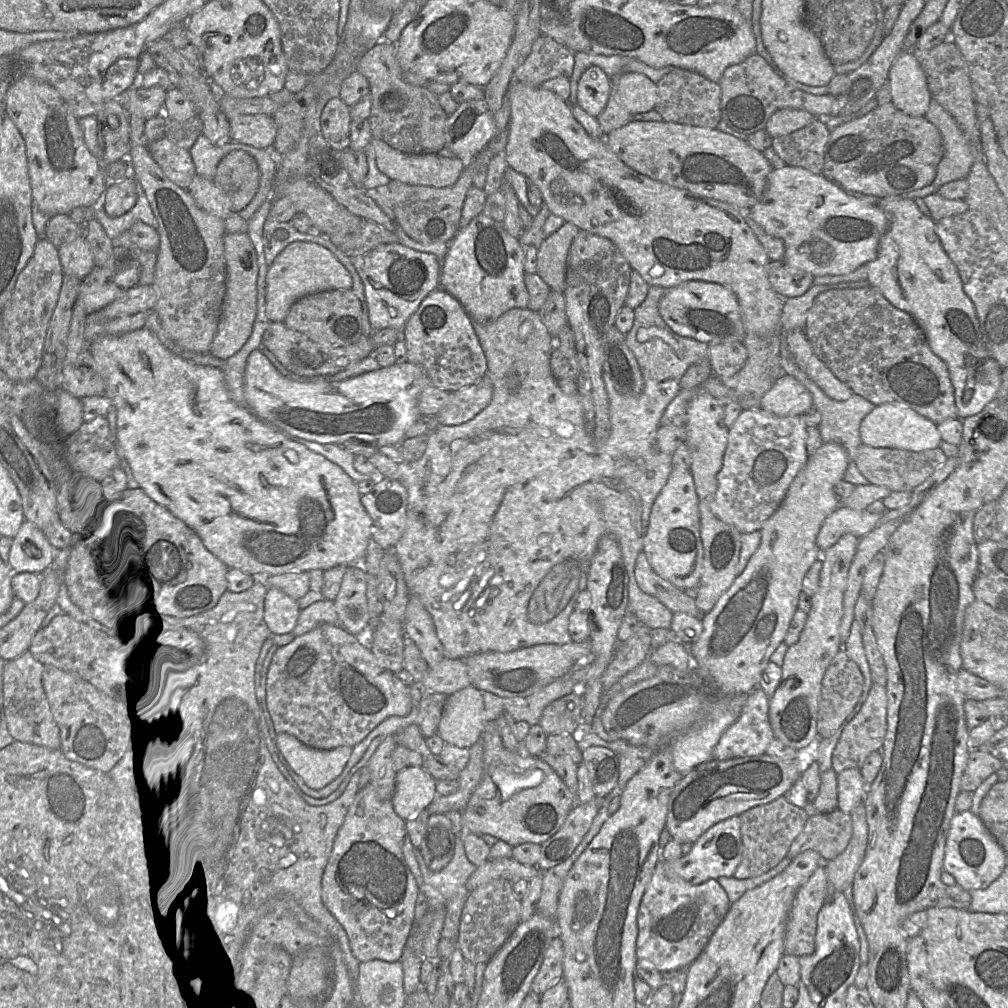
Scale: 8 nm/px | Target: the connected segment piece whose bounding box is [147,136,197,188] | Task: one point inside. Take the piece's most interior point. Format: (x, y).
(176, 162)

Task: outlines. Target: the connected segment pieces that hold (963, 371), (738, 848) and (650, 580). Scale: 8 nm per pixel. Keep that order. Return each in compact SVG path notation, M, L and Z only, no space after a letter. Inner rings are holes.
M886 196L879 198L876 204L887 215L888 226L880 239L876 258L865 264L867 280L895 308L915 319L932 352L946 364L954 388L957 418L963 420L975 415L996 398L1003 369L985 346L974 304L963 291L959 272L942 247L935 221L919 210L914 200L902 196Z
M731 816L729 818L726 818L716 824L714 824L713 826L711 826L708 830L706 830L693 844L692 847L690 849L690 851L686 854L681 856L680 858L674 860L674 861L665 861L660 859L660 854L659 854L659 861L662 863L663 867L664 867L664 871L666 876L669 879L672 880L683 880L685 882L688 882L690 884L702 884L710 879L717 879L719 877L732 877L734 875L734 872L737 868L737 866L739 865L739 863L741 862L742 859L742 852L743 852L743 845L742 845L742 840L741 840L741 820L739 816Z
M643 551L636 558L635 577L644 593L655 597L673 613L686 613L702 618L703 613L696 606L694 592L675 587L656 574Z

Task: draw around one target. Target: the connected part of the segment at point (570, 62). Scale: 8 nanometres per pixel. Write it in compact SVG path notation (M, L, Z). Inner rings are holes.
M540 35L531 52L517 69L516 79L533 87L564 76L570 78L574 68L574 53L549 36Z

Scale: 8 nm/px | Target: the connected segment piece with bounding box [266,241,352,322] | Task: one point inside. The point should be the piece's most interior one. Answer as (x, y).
(302, 268)

